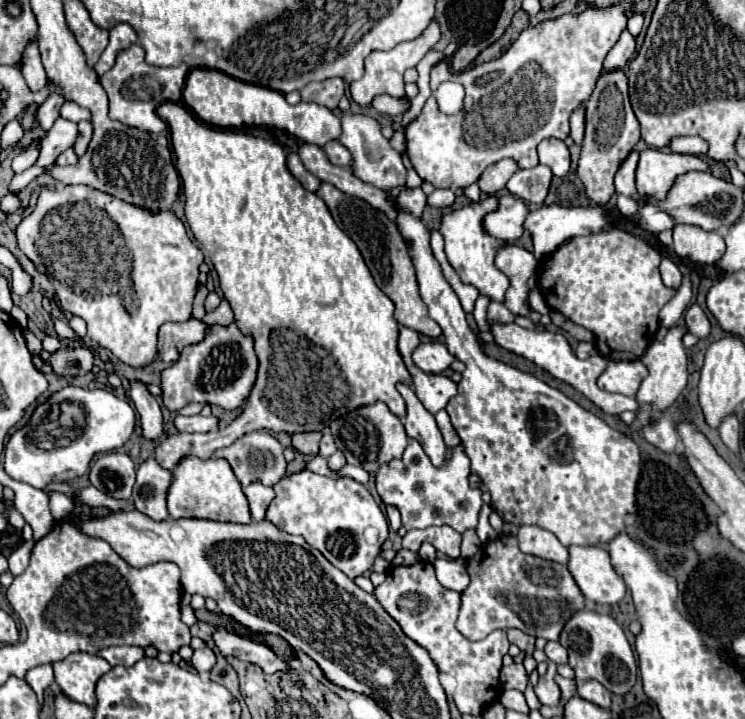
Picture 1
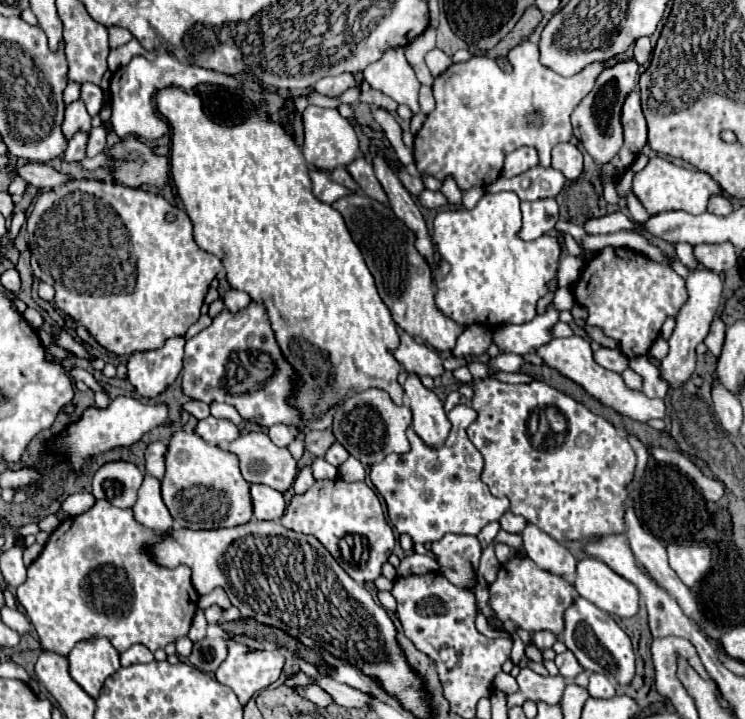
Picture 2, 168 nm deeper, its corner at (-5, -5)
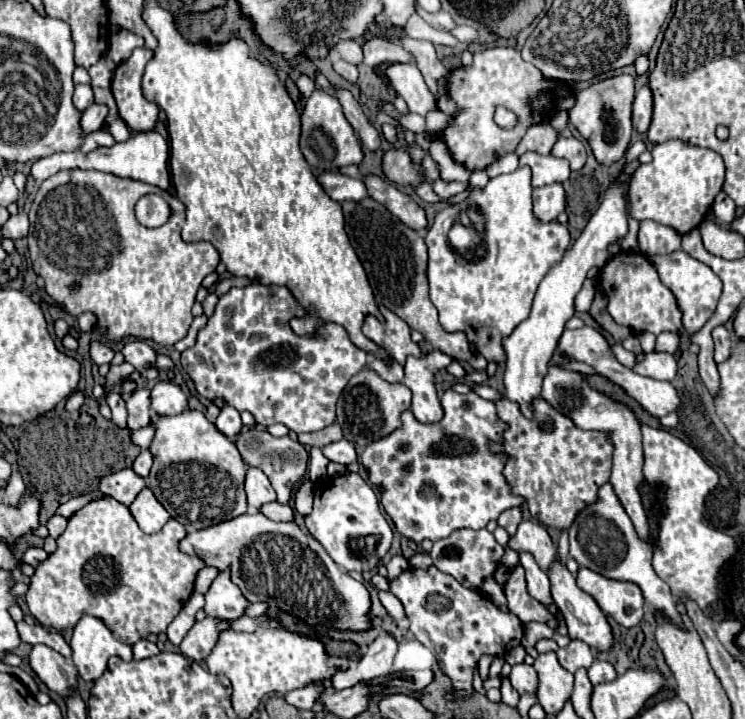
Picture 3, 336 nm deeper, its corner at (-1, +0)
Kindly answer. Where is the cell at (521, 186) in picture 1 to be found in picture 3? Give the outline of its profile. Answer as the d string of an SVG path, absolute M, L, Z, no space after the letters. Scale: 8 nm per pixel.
M523 153L519 157L519 165L529 165L533 171L533 187L543 187L551 183L563 183L569 179L569 161L553 157L553 155L539 155L539 153Z

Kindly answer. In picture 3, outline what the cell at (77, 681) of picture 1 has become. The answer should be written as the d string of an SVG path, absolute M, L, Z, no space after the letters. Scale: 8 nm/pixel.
M93 615L77 621L69 645L73 649L73 663L85 681L99 679L111 655L121 655L125 661L133 659L133 647L113 637L111 629Z

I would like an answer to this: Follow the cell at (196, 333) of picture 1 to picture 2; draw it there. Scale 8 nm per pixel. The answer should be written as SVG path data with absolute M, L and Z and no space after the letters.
M185 336L169 338L163 348L133 354L127 362L129 382L143 398L157 398L179 376Z

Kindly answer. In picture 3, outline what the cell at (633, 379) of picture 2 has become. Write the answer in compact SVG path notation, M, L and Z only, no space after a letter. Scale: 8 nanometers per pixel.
M652 351L643 357L641 363L637 363L633 367L633 371L653 379L671 381L677 375L677 361L669 353L655 353L655 351Z

